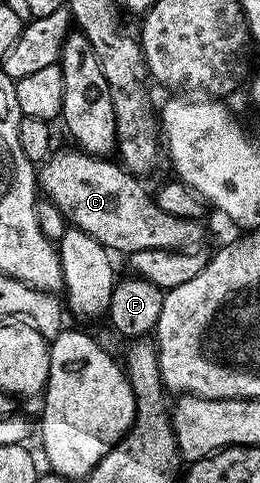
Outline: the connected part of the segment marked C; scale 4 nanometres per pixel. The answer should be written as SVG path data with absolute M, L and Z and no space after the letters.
M77 147L69 148L62 150L59 148L41 162L37 170L37 182L41 192L49 201L56 203L56 207L60 207L60 211L73 228L92 235L92 239L96 239L104 248L115 254L129 255L136 251L152 251L153 249L176 249L179 253L201 250L202 240L206 237L206 229L202 226L204 224L201 220L177 218L176 215L170 215L167 211L161 210L151 190L146 190L142 186L145 184L123 169L117 160L99 159L90 156L89 153L83 153Z

